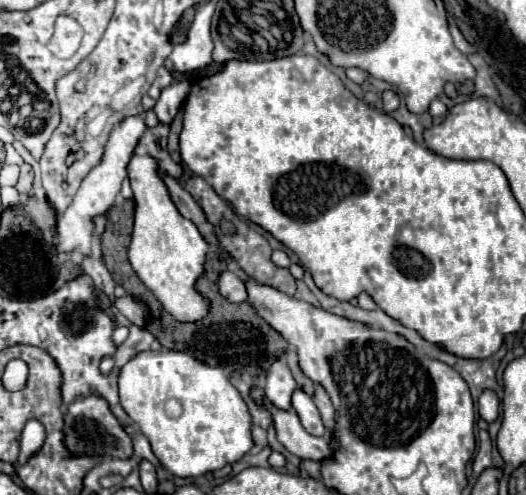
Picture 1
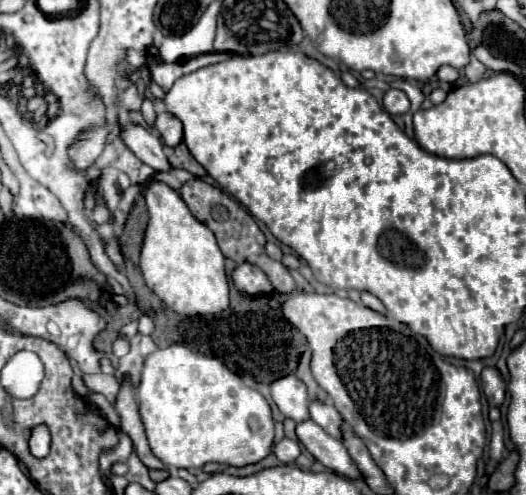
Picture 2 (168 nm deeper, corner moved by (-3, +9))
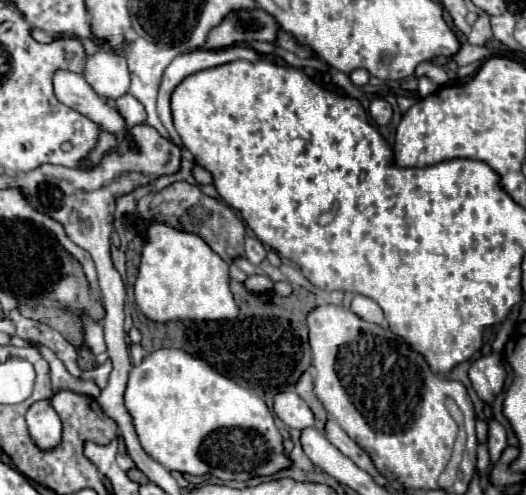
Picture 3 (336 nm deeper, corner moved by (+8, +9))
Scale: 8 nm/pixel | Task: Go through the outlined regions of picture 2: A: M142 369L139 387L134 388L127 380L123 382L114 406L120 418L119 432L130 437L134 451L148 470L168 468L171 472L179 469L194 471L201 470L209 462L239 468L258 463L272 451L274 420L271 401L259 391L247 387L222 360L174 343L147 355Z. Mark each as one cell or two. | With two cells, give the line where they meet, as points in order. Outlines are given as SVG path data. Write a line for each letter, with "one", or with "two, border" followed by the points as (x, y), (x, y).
A: two, border (135, 388), (138, 412), (150, 450), (166, 467)

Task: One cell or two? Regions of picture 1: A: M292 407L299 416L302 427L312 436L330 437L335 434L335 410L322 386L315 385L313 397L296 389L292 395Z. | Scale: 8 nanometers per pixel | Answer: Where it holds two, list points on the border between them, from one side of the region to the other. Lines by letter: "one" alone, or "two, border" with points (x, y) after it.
A: two, border (313, 397), (313, 402), (318, 410), (326, 435)

